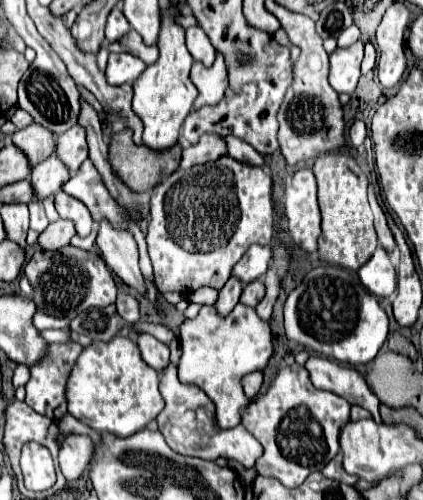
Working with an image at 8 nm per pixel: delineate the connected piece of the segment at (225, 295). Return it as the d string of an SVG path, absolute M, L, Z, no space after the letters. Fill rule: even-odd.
M231 277L227 281L227 285L219 291L219 301L217 301L217 311L221 315L227 315L233 311L233 307L239 303L239 297L241 297L241 291L243 291L243 283L239 277Z

